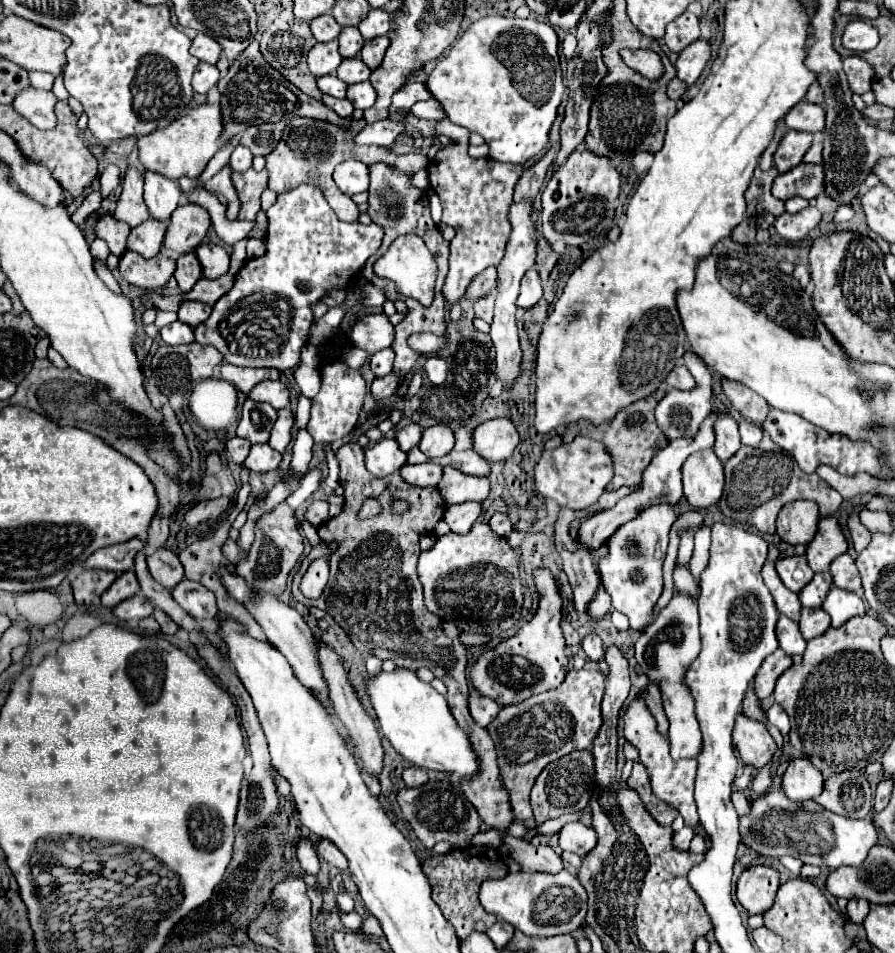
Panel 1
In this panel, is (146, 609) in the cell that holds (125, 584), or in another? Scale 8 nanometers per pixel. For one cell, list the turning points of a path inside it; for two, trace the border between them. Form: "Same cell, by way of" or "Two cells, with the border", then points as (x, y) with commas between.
Two cells, with the border (113, 608), (116, 605), (119, 605), (122, 601), (125, 601), (126, 599), (129, 599), (130, 597), (133, 597), (134, 595), (140, 593)

